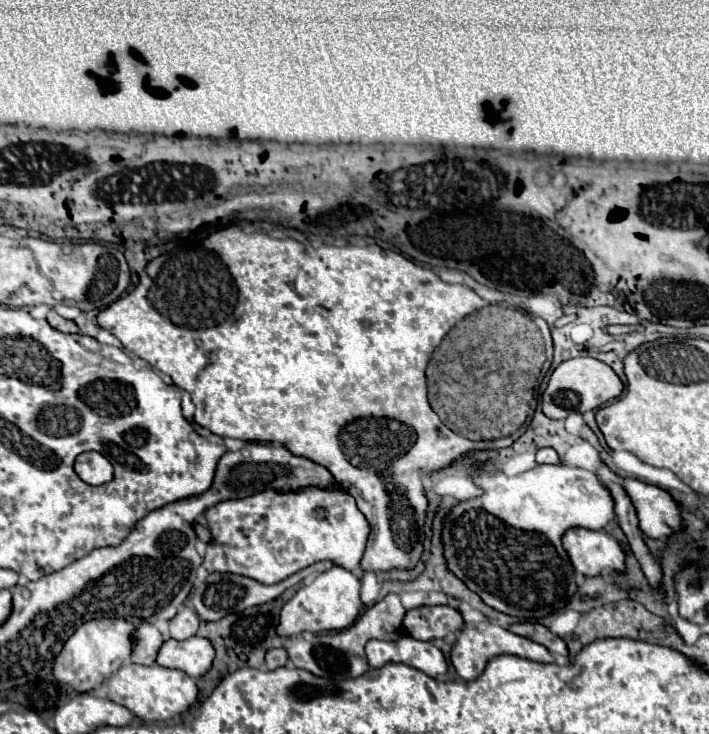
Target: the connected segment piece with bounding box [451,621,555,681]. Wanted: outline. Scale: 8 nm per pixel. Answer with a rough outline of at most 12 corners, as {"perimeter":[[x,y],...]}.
{"perimeter":[[491,621],[467,623],[451,663],[475,681],[497,655],[555,663],[547,647]]}

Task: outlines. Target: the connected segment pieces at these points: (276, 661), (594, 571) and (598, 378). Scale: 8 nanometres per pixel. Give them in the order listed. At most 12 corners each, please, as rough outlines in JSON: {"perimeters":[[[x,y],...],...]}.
{"perimeters":[[[285,649],[267,651],[267,669],[287,665]],[[569,529],[563,545],[575,571],[625,573],[625,553],[605,531]],[[593,357],[563,361],[543,391],[543,413],[567,419],[617,399],[623,383]]]}

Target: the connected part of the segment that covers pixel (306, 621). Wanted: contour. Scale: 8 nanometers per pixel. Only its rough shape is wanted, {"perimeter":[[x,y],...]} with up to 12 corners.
{"perimeter":[[333,565],[279,615],[279,637],[347,629],[359,577]]}

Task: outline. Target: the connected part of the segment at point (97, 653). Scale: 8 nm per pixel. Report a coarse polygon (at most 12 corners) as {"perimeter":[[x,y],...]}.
{"perimeter":[[125,619],[83,623],[53,675],[89,693],[131,659]]}

